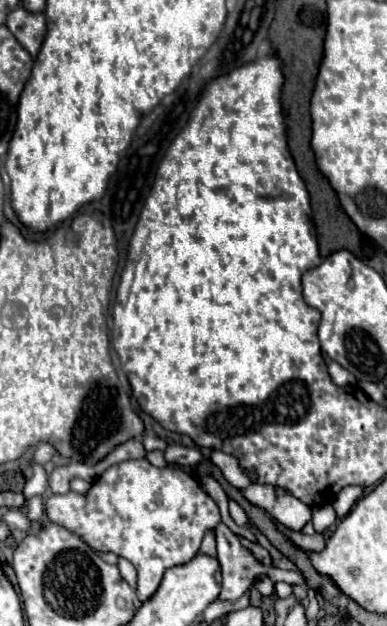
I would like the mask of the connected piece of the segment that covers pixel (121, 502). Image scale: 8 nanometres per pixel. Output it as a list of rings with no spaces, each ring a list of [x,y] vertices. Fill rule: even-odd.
[[[128,459],[108,467],[88,493],[52,495],[46,515],[76,531],[92,549],[128,559],[138,573],[138,597],[146,601],[158,589],[166,569],[186,565],[200,549],[202,535],[216,529],[220,511],[198,481],[180,467],[158,469],[146,459]]]

